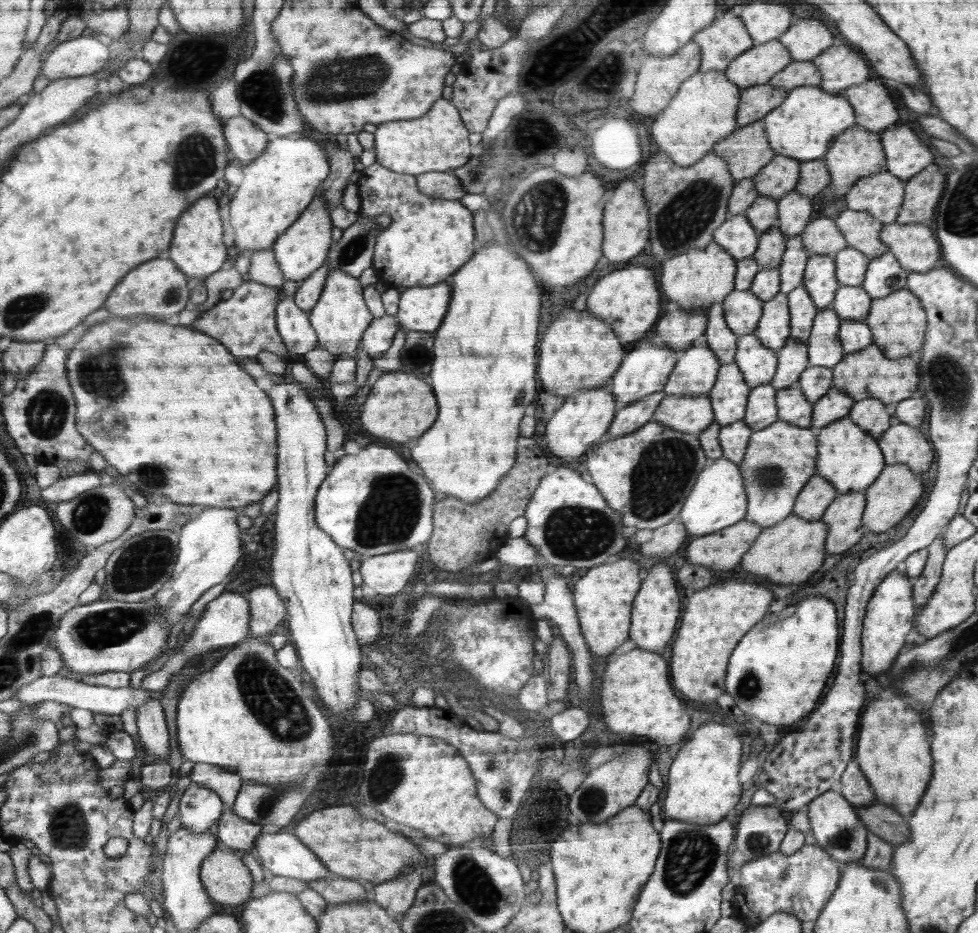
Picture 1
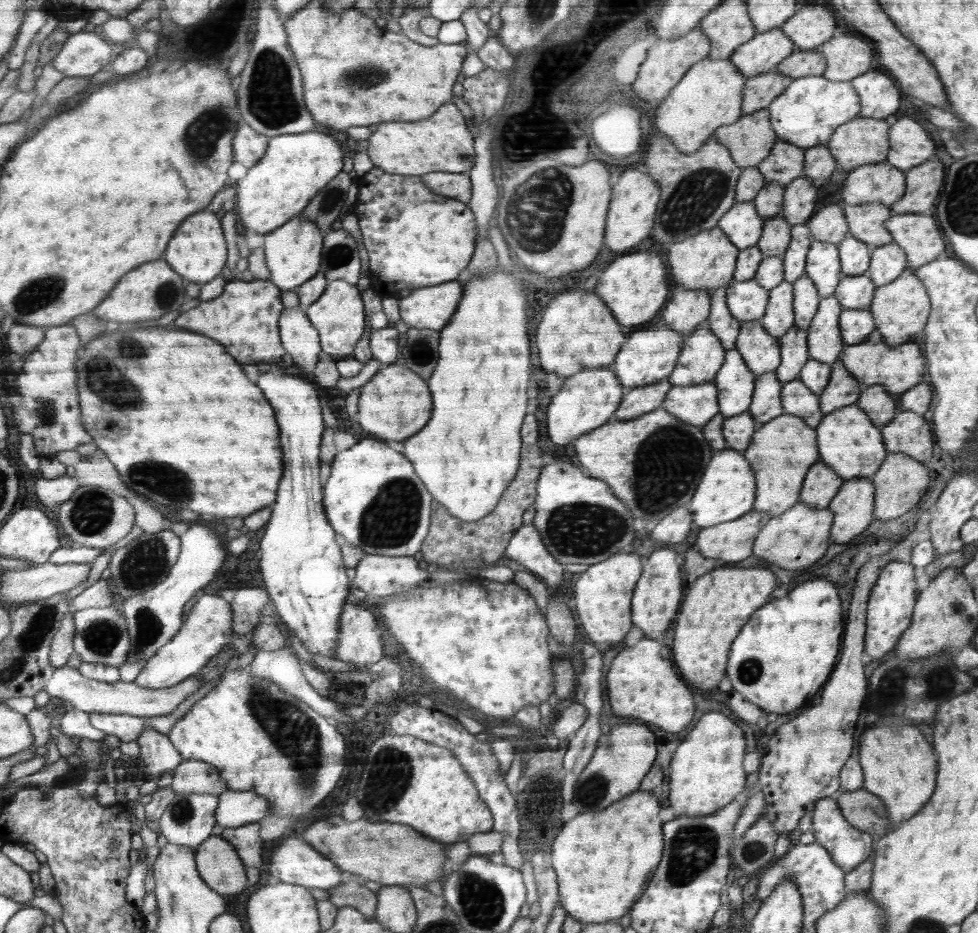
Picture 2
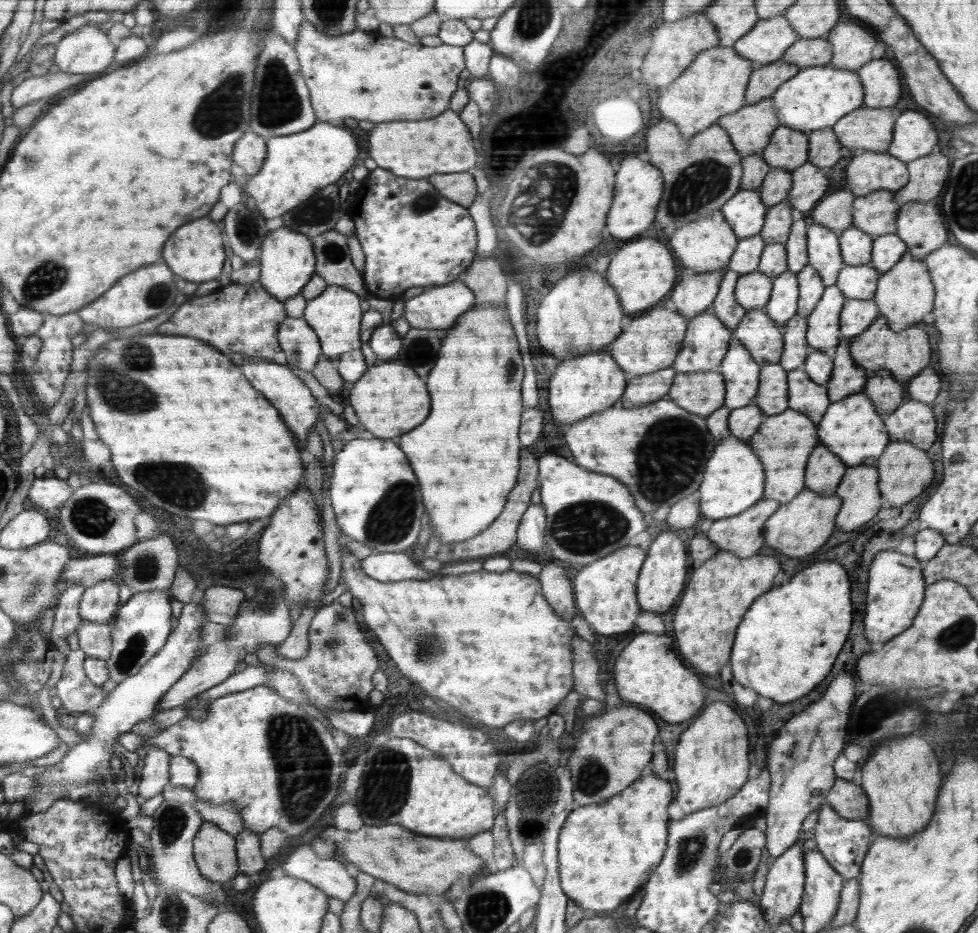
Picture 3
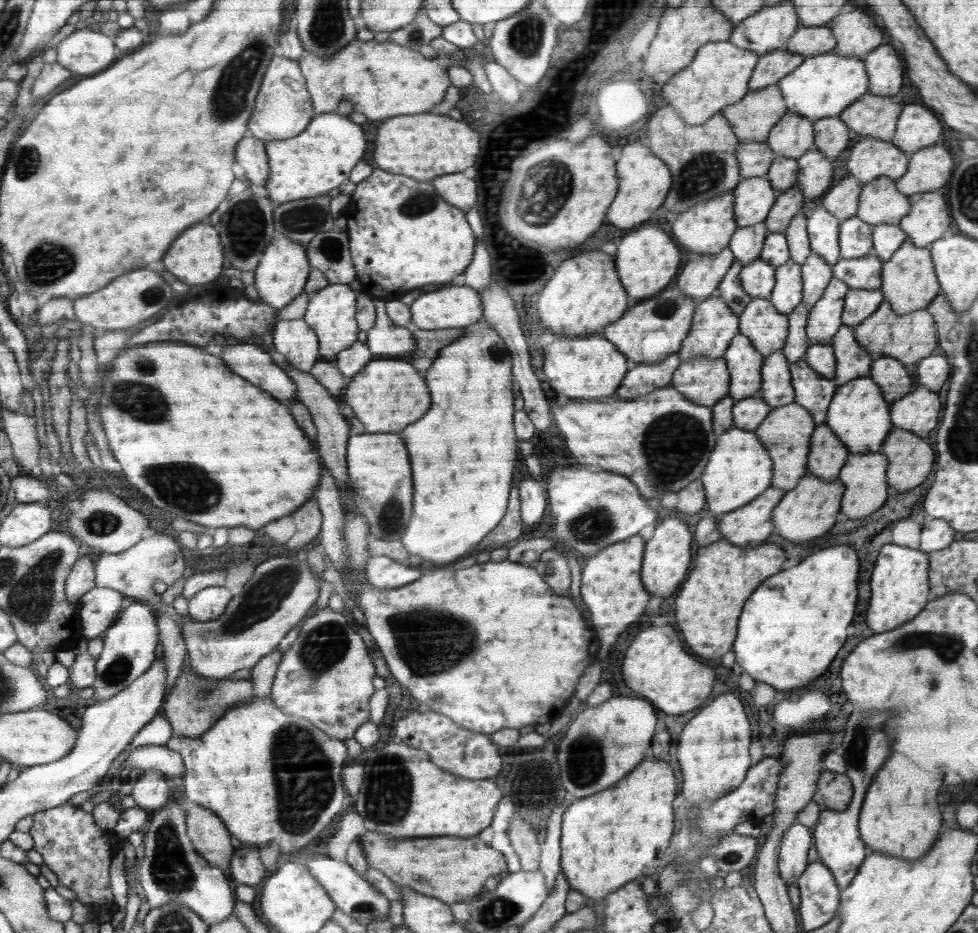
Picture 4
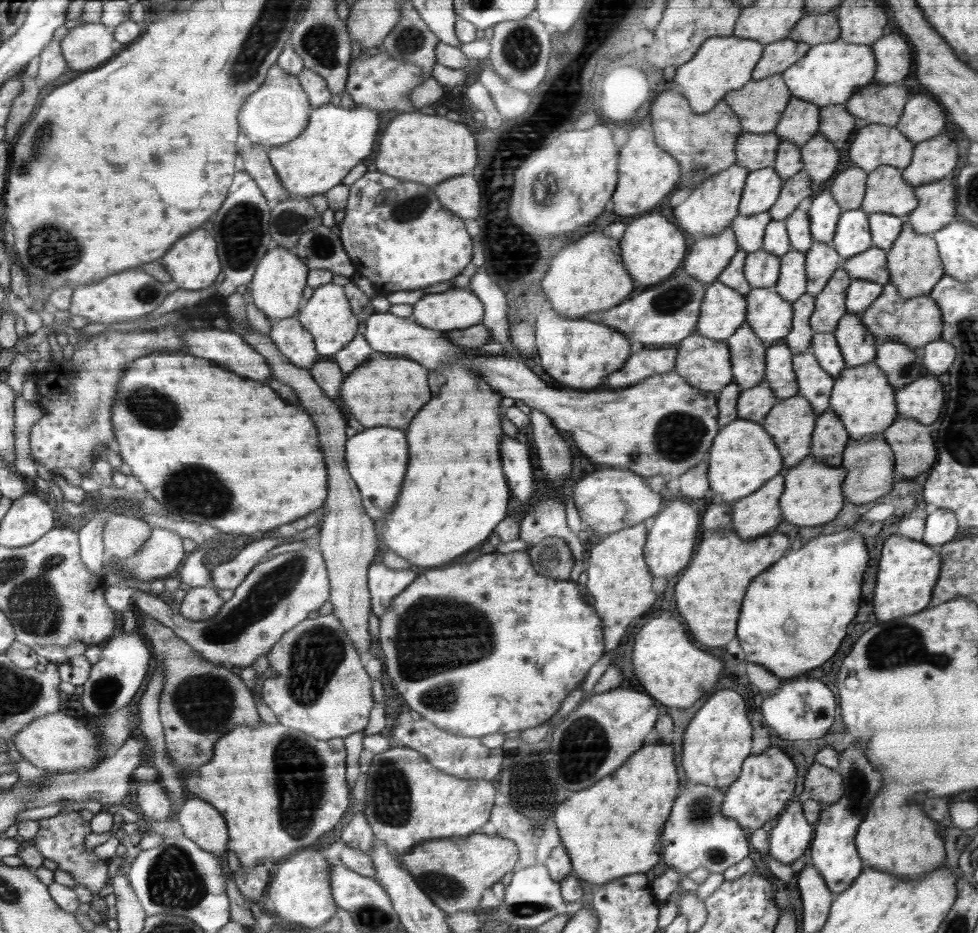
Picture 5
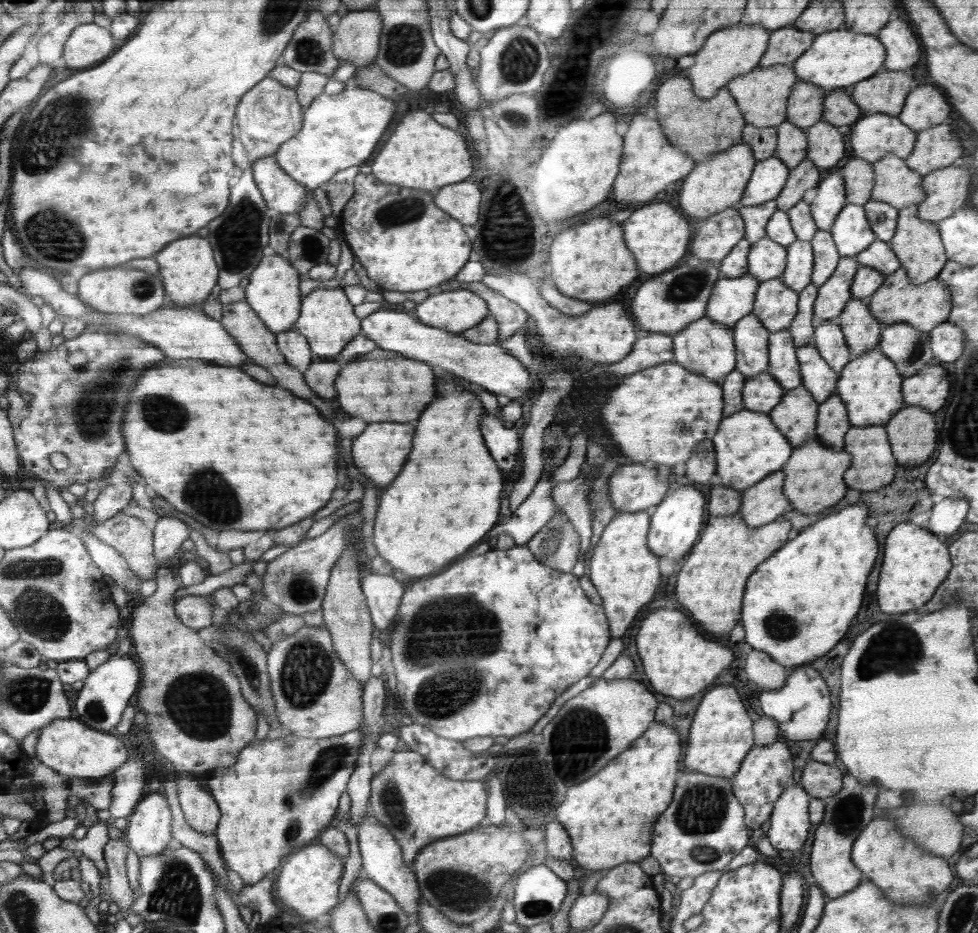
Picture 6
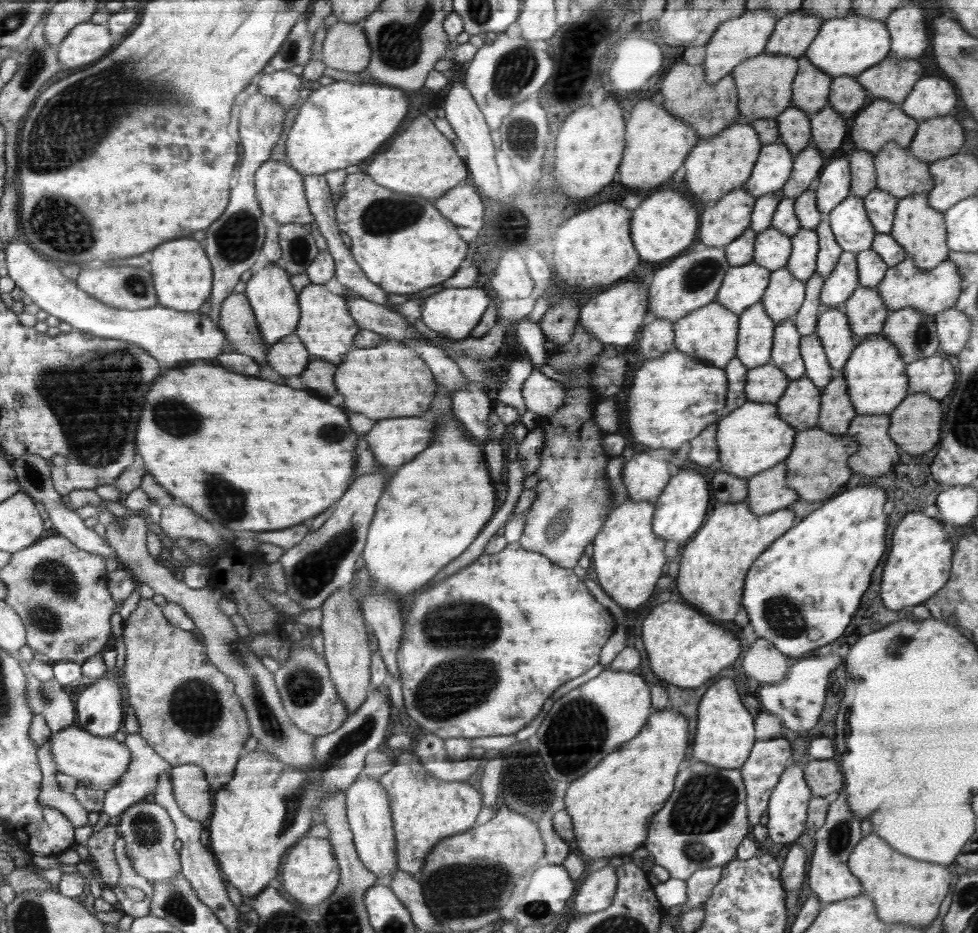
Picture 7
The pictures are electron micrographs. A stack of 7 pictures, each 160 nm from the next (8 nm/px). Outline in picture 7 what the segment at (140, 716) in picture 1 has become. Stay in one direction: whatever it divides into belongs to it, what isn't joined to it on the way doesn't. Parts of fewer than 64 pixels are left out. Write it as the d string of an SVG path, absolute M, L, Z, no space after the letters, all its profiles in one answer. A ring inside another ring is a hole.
M142 800L127 808L120 817L117 834L124 840L126 854L135 871L154 883L169 883L176 879L180 875L181 856L178 856L178 850L174 850L177 827L169 812L156 801Z

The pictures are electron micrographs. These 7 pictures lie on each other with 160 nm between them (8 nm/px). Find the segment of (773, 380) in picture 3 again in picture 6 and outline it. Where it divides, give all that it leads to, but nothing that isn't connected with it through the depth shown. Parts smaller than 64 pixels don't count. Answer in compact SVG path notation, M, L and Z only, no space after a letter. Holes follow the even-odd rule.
M789 329L769 336L769 368L766 372L776 377L786 391L801 385L797 346Z

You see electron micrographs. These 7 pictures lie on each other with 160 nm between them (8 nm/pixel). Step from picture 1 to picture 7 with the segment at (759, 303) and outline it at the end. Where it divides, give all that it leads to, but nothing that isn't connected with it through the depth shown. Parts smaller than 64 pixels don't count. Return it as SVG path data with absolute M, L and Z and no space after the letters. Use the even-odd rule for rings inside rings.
M769 227L756 237L753 262L773 272L787 266L792 252L792 238Z

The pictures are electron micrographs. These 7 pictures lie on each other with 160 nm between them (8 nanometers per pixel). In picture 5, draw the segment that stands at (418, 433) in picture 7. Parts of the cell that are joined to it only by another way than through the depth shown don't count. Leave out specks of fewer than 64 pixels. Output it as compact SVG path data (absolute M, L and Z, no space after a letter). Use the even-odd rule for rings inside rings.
M364 428L349 438L346 443L346 456L353 479L361 489L362 504L365 511L370 513L374 520L388 518L398 500L402 480L406 474L408 460L408 446L406 436L402 430L396 428Z

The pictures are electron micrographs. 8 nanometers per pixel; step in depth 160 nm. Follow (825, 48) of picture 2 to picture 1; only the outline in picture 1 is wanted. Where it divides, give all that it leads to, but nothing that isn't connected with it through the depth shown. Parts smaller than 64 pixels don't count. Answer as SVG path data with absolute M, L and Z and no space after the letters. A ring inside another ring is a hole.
M852 45L829 48L812 61L821 71L820 86L826 93L843 94L849 87L864 83L870 74L868 62L852 50Z

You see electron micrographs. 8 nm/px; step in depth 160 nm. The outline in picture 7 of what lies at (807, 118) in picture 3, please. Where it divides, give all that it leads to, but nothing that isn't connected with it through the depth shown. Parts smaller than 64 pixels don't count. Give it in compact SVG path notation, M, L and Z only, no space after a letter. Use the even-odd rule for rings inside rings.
M851 10L842 18L824 22L820 34L816 36L805 56L812 61L816 68L830 74L830 77L856 77L867 68L881 63L891 54L892 36L885 21L866 18Z

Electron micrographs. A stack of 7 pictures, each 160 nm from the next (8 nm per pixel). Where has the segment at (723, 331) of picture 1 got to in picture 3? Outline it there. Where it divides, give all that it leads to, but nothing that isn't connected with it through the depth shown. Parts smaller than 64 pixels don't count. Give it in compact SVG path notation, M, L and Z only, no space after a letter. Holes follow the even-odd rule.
M730 268L726 270L725 276L721 280L720 290L717 292L717 298L713 300L711 307L712 311L732 329L732 332L747 313L747 310L740 306L735 298L735 286L738 278L740 278L739 272Z

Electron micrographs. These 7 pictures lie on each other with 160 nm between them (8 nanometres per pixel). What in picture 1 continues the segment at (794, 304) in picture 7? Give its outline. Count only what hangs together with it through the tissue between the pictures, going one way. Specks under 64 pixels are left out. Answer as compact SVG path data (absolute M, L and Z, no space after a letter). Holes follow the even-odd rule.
M754 333L740 336L733 362L740 366L751 389L768 384L777 370L777 353Z

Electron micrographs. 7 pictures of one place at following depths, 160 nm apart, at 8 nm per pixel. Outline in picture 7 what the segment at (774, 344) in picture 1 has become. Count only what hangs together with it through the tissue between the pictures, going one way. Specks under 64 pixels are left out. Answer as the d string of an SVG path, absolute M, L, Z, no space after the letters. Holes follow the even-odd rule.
M802 229L792 238L793 252L789 256L787 268L798 280L808 280L816 274L819 238L814 229Z

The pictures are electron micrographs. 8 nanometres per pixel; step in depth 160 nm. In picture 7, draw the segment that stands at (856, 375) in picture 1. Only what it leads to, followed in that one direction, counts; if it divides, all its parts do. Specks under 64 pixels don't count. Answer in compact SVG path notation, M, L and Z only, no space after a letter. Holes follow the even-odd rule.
M906 256L894 267L888 267L886 276L877 284L878 291L889 312L911 306L925 314L938 314L955 306L961 293L962 275L953 260L947 258L932 270L917 268L914 261Z

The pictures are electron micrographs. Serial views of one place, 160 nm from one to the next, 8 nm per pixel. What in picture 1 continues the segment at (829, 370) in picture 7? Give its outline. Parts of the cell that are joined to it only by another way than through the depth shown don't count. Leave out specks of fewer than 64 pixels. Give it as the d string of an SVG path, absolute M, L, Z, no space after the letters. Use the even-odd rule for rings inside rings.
M801 384L777 390L776 402L778 420L789 421L802 428L812 426L814 403L807 399Z

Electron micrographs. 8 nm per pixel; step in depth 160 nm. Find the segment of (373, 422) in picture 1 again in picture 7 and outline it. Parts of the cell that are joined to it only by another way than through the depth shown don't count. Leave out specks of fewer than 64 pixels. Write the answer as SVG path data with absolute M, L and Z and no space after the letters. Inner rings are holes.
M384 342L376 348L358 348L350 352L338 366L334 382L348 410L366 414L374 420L420 416L430 408L436 396L436 382L430 368L422 358L414 356L412 348L406 348L401 342Z

